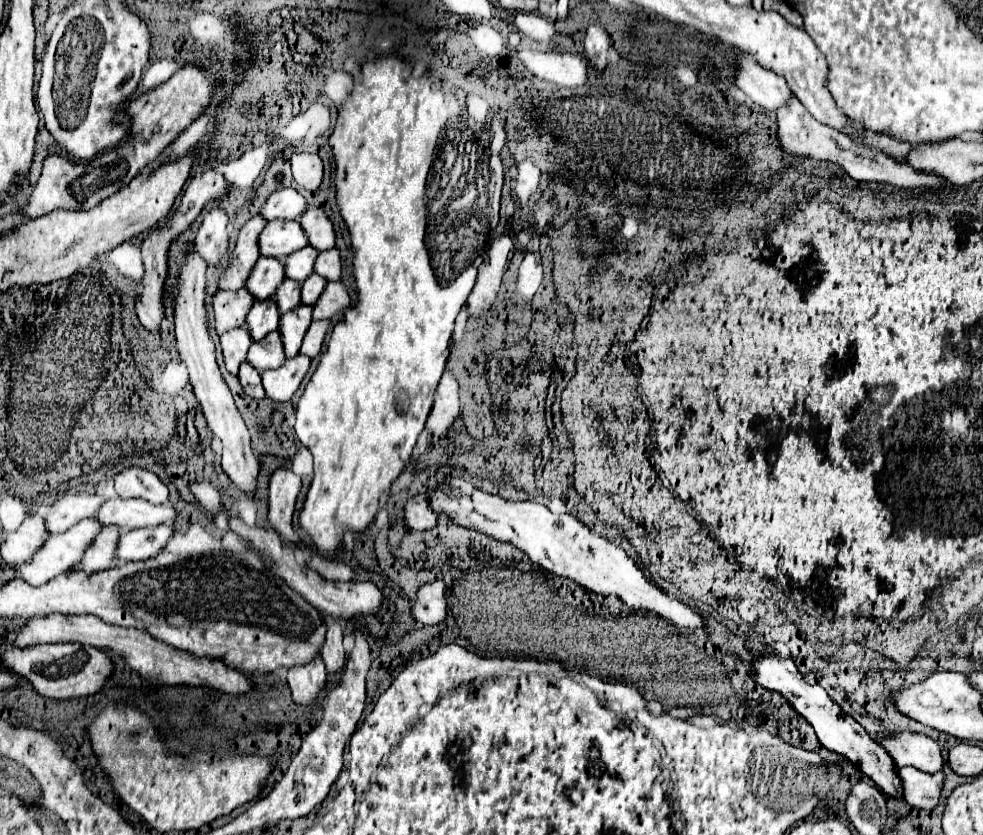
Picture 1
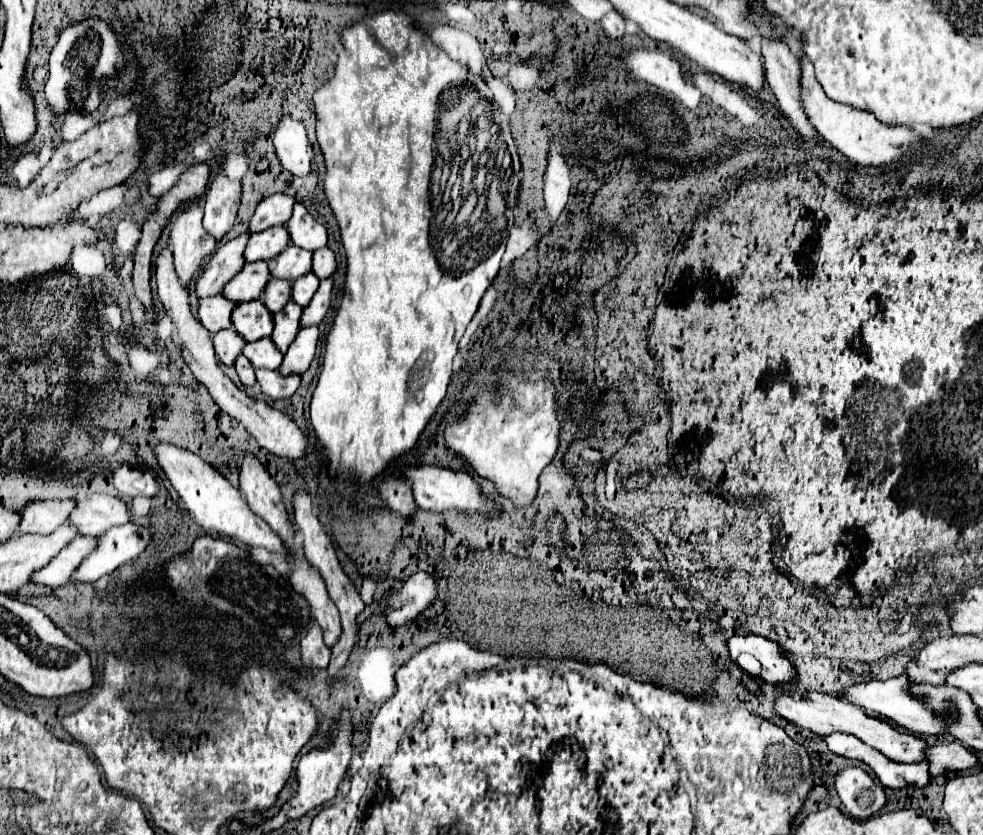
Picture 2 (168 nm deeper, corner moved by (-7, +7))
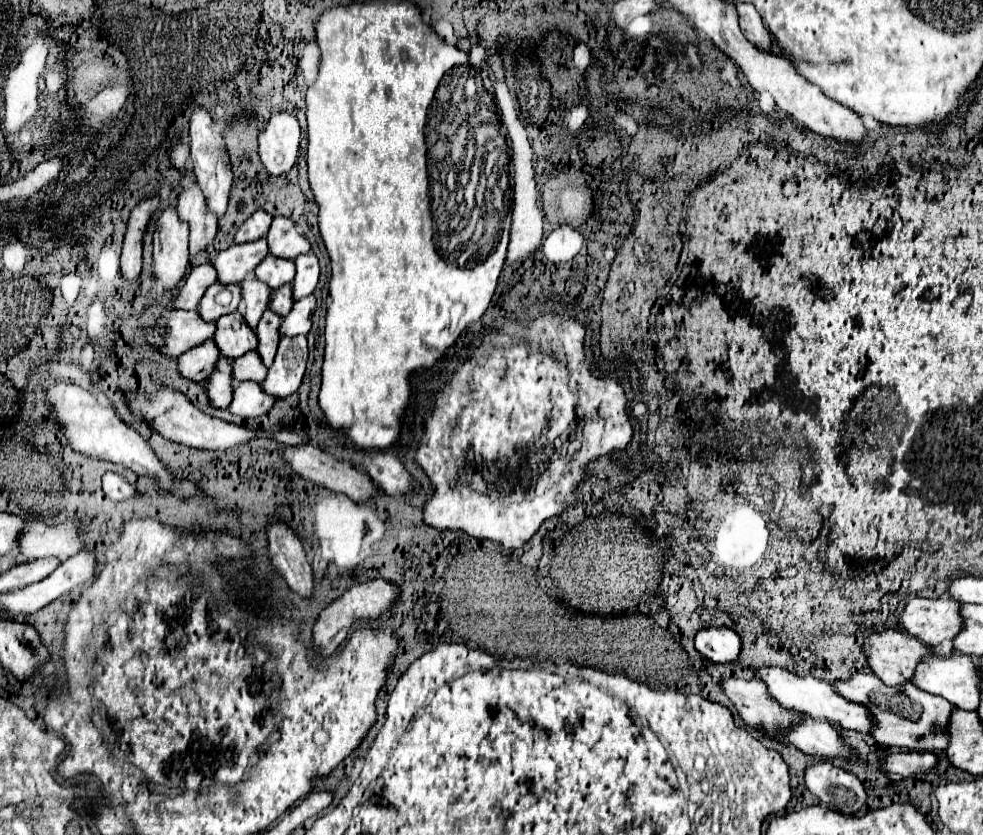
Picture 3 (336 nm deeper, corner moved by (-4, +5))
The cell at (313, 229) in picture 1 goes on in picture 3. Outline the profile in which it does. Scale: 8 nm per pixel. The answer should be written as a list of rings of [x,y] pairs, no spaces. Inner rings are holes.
[[[275,217],[267,233],[269,253],[283,259],[295,259],[301,253],[311,251],[311,243],[305,235],[297,233],[291,217]]]

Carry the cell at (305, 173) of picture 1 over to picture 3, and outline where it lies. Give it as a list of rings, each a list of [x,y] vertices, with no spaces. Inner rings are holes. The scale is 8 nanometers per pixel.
[[[271,115],[269,125],[259,133],[259,155],[271,175],[283,175],[297,163],[301,127],[295,115]]]

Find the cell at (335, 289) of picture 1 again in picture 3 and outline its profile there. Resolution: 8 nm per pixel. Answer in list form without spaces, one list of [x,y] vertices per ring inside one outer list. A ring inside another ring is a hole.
[[[309,295],[309,297],[295,301],[291,313],[281,323],[281,335],[287,335],[287,337],[307,335],[311,329],[311,313],[315,307],[317,307],[315,295]]]

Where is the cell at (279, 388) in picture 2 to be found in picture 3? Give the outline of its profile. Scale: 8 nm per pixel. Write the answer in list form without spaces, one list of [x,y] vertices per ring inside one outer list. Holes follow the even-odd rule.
[[[237,383],[229,411],[239,417],[259,417],[265,415],[275,401],[271,395],[263,395],[261,383]]]

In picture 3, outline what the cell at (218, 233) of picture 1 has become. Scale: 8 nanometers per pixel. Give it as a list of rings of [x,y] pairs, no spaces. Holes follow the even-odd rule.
[[[195,107],[191,115],[191,125],[189,125],[189,135],[191,135],[191,161],[193,161],[193,171],[197,177],[197,183],[205,195],[207,209],[221,217],[227,211],[229,205],[229,193],[233,187],[233,171],[231,171],[231,161],[229,153],[225,147],[225,141],[221,133],[213,129],[211,115],[203,107]]]

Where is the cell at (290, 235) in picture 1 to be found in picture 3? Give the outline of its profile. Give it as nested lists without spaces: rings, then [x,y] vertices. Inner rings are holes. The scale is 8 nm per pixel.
[[[257,239],[245,245],[231,245],[211,263],[217,269],[221,283],[241,283],[243,277],[253,271],[263,261],[263,257],[267,257],[267,253],[267,241]]]

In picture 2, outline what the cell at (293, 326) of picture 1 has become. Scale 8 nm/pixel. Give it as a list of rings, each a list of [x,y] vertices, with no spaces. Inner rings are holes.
[[[288,301],[284,305],[284,309],[274,315],[272,341],[280,353],[286,353],[286,349],[290,347],[290,341],[294,341],[294,337],[298,335],[298,331],[300,331],[298,329],[298,317],[300,315],[302,315],[302,307],[294,305],[292,301]]]

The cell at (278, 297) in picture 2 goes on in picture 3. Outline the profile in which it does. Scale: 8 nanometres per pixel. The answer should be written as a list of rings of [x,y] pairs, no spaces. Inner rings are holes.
[[[245,279],[241,283],[241,289],[243,289],[243,301],[245,301],[245,319],[255,329],[271,299],[271,287],[259,281]]]

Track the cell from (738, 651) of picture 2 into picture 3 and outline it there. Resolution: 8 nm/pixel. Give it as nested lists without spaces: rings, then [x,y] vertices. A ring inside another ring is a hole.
[[[703,629],[695,637],[695,647],[713,663],[733,663],[741,655],[743,643],[733,629]]]

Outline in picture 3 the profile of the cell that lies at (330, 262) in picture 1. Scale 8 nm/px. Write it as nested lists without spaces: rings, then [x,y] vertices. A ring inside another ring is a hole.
[[[315,253],[299,255],[295,259],[295,265],[297,265],[297,275],[293,279],[293,297],[301,299],[315,291],[315,287],[319,283],[321,267],[319,267],[319,259]]]

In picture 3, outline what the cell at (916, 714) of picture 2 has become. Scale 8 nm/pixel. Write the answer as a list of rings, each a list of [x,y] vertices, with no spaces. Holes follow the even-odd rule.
[[[769,667],[761,669],[759,677],[769,685],[769,693],[785,707],[797,709],[803,713],[809,713],[815,719],[827,719],[835,729],[845,731],[861,731],[867,733],[871,731],[871,715],[867,715],[867,707],[859,707],[857,703],[851,703],[849,699],[843,699],[827,681],[815,679],[815,677],[797,677],[785,669],[779,667]]]

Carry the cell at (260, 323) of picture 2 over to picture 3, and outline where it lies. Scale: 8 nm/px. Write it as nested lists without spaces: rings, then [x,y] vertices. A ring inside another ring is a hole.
[[[233,311],[231,315],[223,315],[217,321],[217,331],[213,335],[221,355],[225,357],[241,357],[247,351],[255,349],[255,329],[247,327],[247,323],[243,323],[243,313]]]

